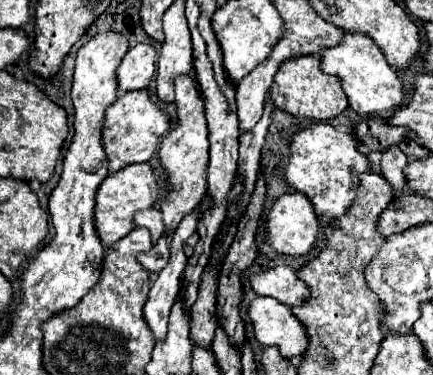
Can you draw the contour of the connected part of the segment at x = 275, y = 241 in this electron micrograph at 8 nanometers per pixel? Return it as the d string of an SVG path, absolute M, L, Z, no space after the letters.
M300 192L294 194L282 194L276 198L276 202L270 208L270 214L264 222L264 232L266 232L266 244L274 248L280 254L290 254L290 256L304 256L312 250L316 236L318 236L320 224L316 218L316 212L312 208L312 202L308 202Z

